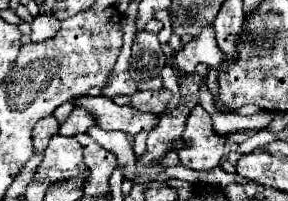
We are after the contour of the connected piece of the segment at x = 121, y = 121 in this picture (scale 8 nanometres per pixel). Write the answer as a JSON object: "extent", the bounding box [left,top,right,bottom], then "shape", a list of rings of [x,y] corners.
{"extent":[72,96,156,134],"shape":[[[82,96],[72,100],[74,108],[88,108],[96,116],[96,126],[104,130],[122,130],[126,134],[138,134],[140,130],[152,130],[156,116],[140,112],[132,106],[118,106],[106,96]]]}

